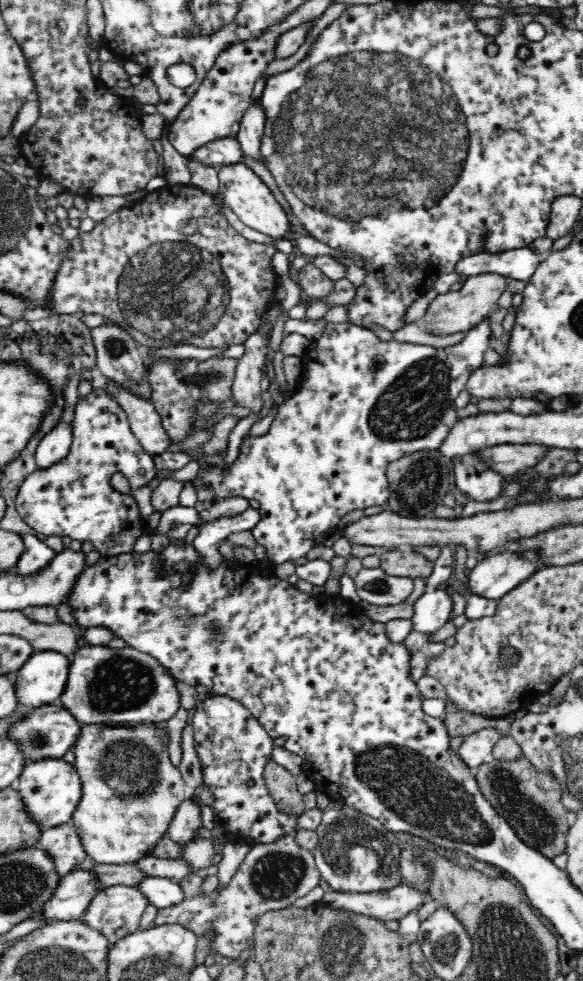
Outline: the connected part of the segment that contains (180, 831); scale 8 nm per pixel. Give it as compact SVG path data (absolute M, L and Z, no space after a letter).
M189 795L177 808L165 836L170 837L174 843L184 846L196 837L196 830L200 827L200 809Z

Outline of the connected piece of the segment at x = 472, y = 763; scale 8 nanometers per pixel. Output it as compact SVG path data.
M485 728L464 736L456 753L464 765L475 771L480 765L492 762L492 746L498 739L498 729Z

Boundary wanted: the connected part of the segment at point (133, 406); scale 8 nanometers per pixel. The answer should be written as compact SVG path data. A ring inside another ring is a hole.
M114 382L112 385L116 391L117 403L128 415L132 432L136 434L140 445L147 453L162 454L171 445L176 444L164 428L161 416L152 401L146 401L126 390L121 390Z

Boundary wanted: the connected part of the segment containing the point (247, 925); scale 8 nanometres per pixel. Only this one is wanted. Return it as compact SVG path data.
M294 834L278 837L274 842L251 844L250 850L225 886L218 884L212 892L204 893L201 887L203 874L193 872L179 879L182 902L160 908L151 928L180 925L194 933L196 938L213 933L209 954L237 959L244 950L255 948L255 930L262 914L292 905L294 900L316 888L321 878L313 852L300 847Z

